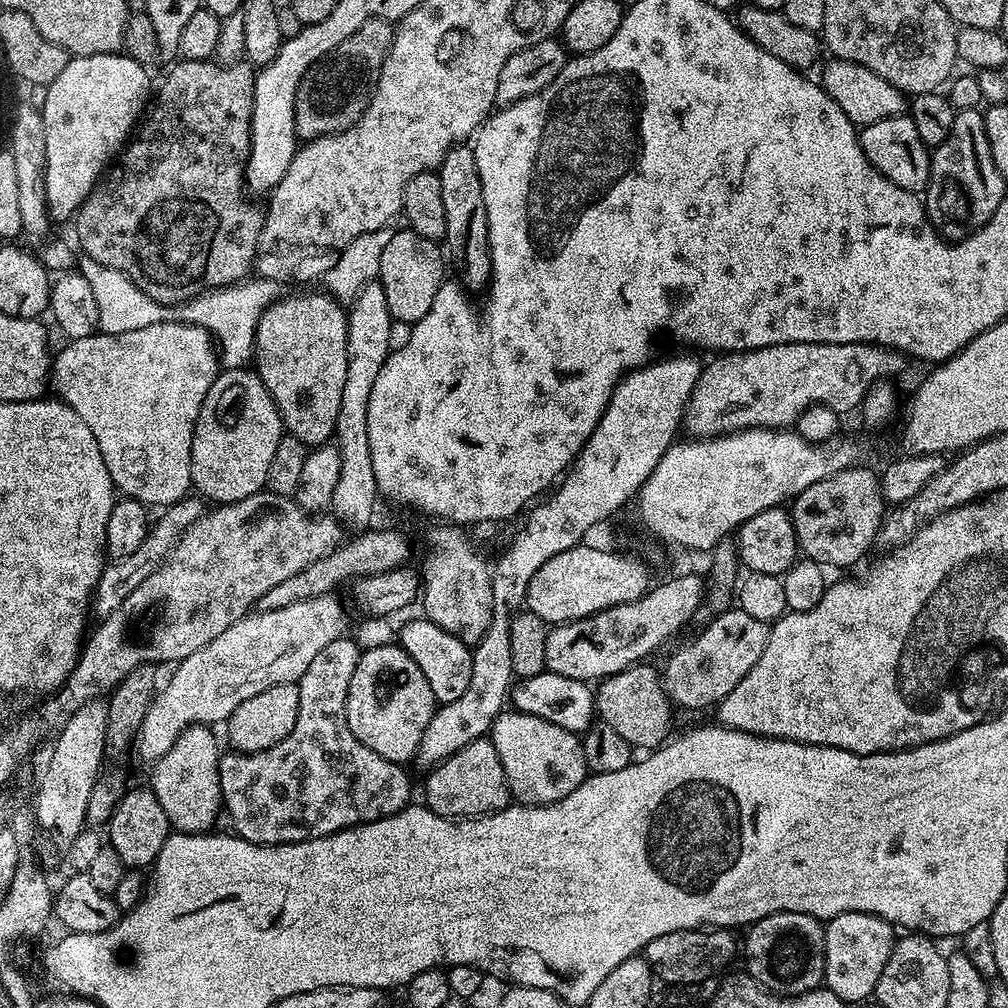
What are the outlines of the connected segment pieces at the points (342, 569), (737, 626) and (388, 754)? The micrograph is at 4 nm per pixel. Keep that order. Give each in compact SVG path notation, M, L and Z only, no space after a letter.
M380 528L377 532L373 530L361 531L354 540L341 543L330 555L323 556L306 570L298 570L298 574L286 578L286 582L278 582L274 590L266 590L262 598L256 603L255 611L270 612L282 610L282 606L294 606L294 602L306 602L306 598L318 598L327 596L337 591L336 587L346 580L361 576L373 576L389 572L395 568L403 568L409 563L412 556L412 544L400 532L392 528Z
M738 606L715 615L712 620L690 644L671 656L664 669L669 699L679 707L717 705L749 673L766 648L771 628L767 621L751 617Z
M399 643L361 651L348 691L348 725L354 738L370 746L374 754L401 766L407 765L407 760L415 761L422 736L437 707L426 674L418 670L418 662Z

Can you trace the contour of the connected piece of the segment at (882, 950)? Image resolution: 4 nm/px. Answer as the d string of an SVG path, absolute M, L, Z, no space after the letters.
M843 912L838 914L833 920L824 924L824 937L826 938L826 958L824 959L824 984L838 998L842 998L845 1005L852 1006L859 1000L864 1000L875 993L878 986L878 978L882 978L882 970L892 953L894 943L893 925L881 916L871 916L865 912Z

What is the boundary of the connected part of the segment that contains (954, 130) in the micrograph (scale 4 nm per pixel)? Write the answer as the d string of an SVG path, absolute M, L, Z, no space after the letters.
M979 107L959 109L946 142L934 149L931 158L932 175L926 189L928 220L941 236L959 242L989 224L1006 195L1006 181L990 154L983 111Z

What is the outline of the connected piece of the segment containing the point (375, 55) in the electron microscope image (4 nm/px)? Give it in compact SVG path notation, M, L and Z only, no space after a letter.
M380 16L362 22L342 46L330 50L302 78L294 106L296 135L301 141L316 140L320 136L335 136L357 124L367 110L372 89L392 45L394 24Z

